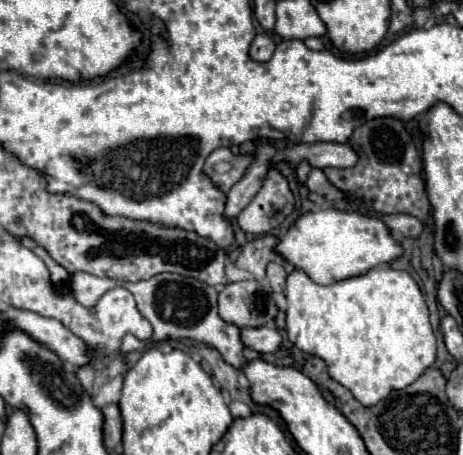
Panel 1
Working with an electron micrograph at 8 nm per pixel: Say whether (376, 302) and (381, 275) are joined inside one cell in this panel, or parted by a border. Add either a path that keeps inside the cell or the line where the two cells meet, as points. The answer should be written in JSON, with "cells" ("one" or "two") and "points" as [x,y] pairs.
{"cells":"one","points":[[383,288]]}

